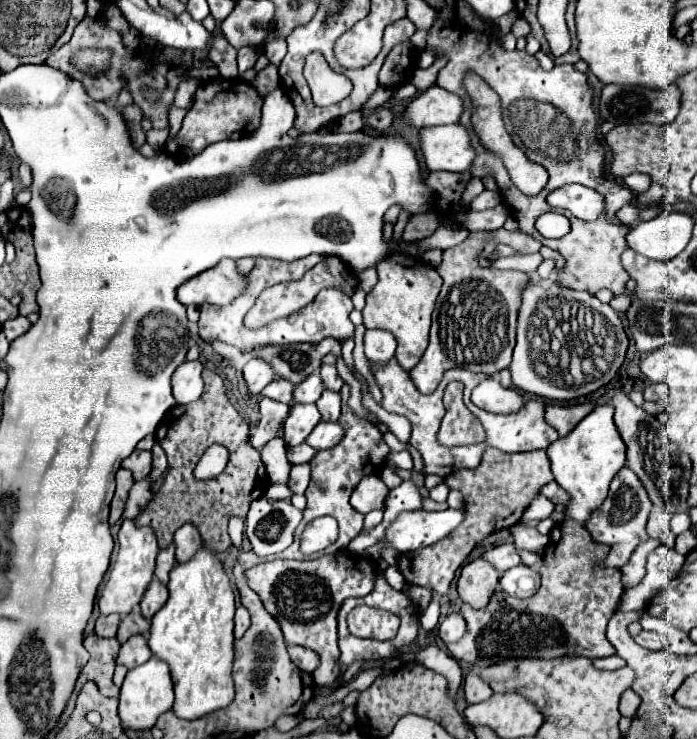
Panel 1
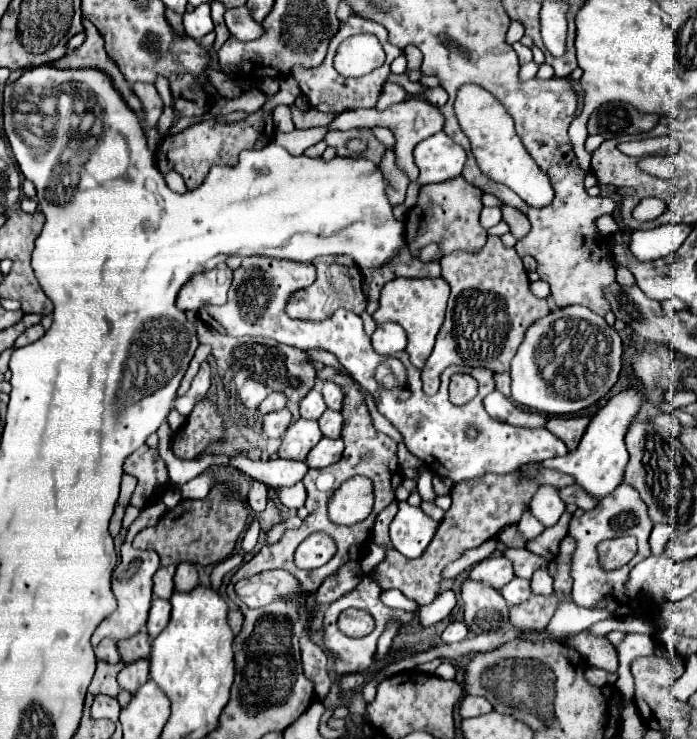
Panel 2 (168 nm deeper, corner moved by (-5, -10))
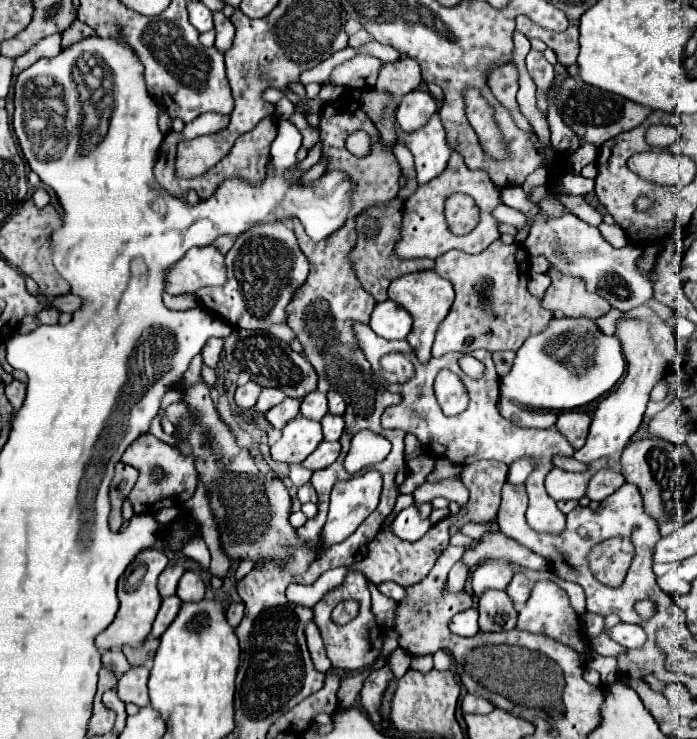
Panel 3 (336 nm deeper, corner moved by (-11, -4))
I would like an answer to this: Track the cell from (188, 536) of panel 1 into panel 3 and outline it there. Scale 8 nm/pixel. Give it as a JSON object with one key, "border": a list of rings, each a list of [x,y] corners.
{"border":[[[186,571],[184,577],[180,579],[180,585],[178,585],[176,595],[178,595],[184,603],[188,603],[188,601],[194,601],[194,603],[196,603],[196,601],[202,601],[202,599],[204,599],[204,591],[206,591],[206,587],[204,587],[202,579],[200,579],[196,573]]]}

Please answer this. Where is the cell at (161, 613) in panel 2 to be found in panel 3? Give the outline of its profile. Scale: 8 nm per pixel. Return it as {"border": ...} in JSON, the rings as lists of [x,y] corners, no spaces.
{"border":[[[176,595],[166,597],[166,599],[162,601],[162,607],[160,607],[160,611],[158,611],[158,617],[156,617],[154,625],[152,625],[152,637],[160,637],[160,635],[168,629],[168,625],[176,619],[176,615],[178,615],[178,611],[180,611],[180,605],[182,605],[182,601],[180,601],[180,597],[176,597]]]}

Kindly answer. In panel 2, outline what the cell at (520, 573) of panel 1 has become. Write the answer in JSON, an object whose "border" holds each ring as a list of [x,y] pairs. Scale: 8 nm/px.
{"border":[[[514,577],[500,591],[502,591],[502,597],[508,601],[508,605],[518,605],[518,603],[524,603],[524,601],[528,601],[532,597],[530,581],[528,579],[520,579],[520,577]]]}

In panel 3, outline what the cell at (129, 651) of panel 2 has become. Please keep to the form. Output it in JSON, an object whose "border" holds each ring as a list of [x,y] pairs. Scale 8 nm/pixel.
{"border":[[[148,637],[140,647],[122,647],[122,653],[126,655],[126,659],[132,667],[138,667],[138,665],[146,665],[146,661],[150,661],[154,657],[156,647],[158,647],[158,639]]]}

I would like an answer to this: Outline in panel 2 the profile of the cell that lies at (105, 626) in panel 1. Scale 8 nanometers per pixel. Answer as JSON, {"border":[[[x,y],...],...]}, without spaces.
{"border":[[[102,639],[102,641],[94,647],[94,653],[96,653],[98,659],[108,661],[108,663],[118,663],[118,661],[120,661],[120,655],[118,655],[116,641],[114,641],[114,639]]]}

